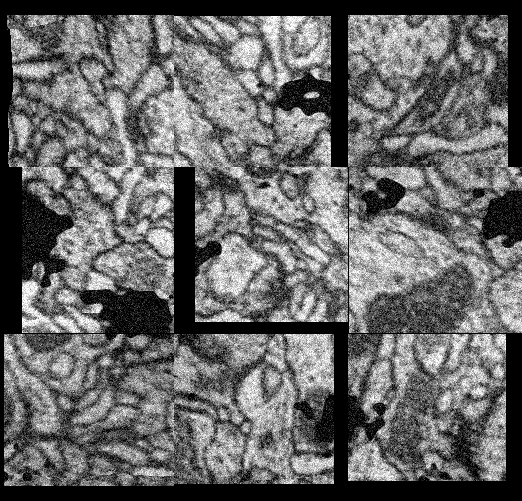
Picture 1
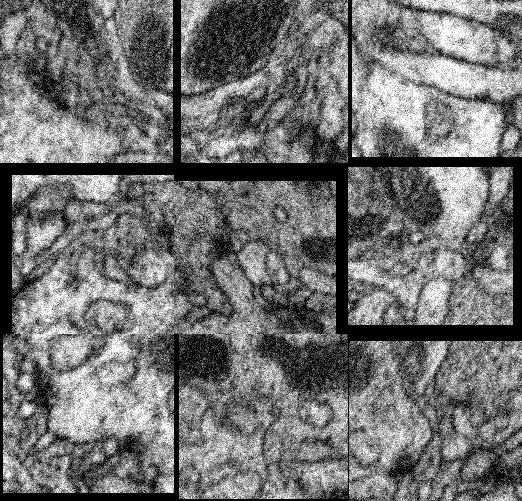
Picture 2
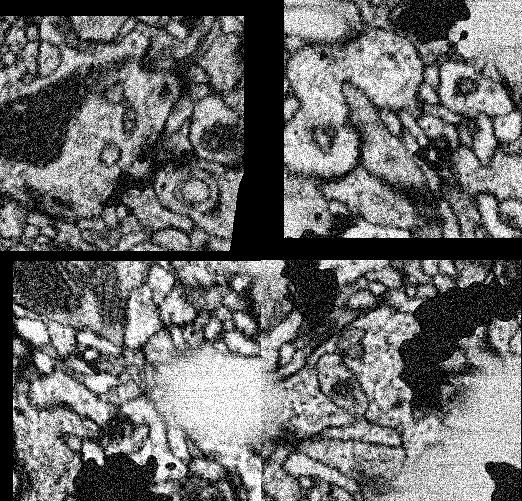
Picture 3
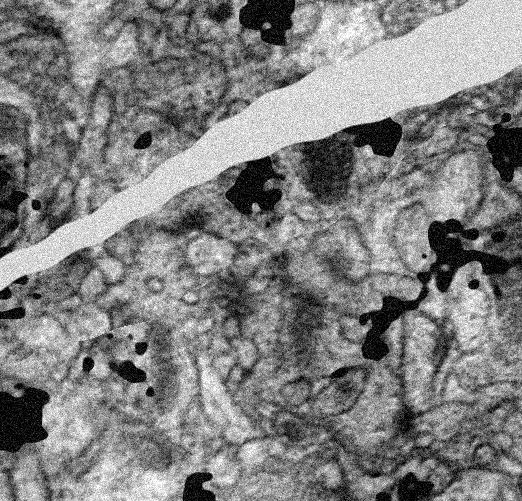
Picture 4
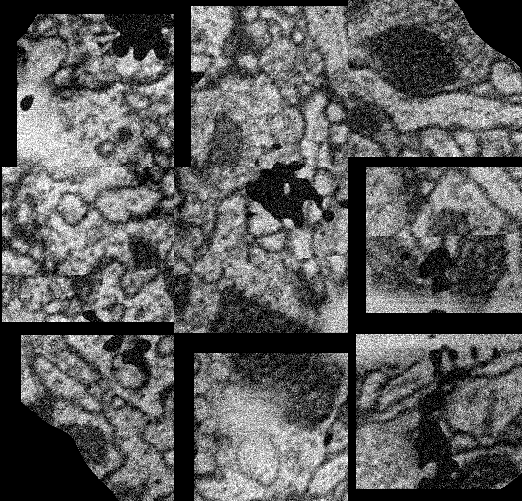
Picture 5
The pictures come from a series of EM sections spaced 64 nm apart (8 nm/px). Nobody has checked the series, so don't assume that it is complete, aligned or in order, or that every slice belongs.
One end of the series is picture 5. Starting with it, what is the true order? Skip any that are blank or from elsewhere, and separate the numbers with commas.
5, 2, 4, 3, 1

